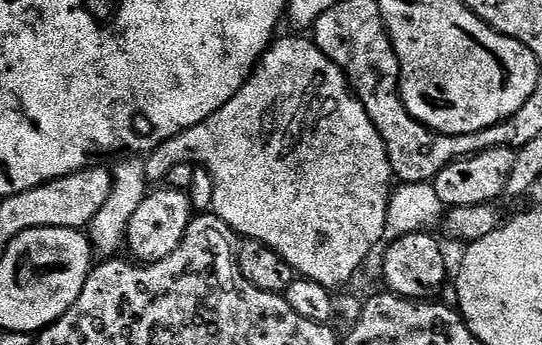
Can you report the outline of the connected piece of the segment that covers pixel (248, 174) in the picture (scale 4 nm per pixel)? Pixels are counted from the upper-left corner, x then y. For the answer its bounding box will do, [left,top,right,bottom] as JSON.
[143,37,394,288]

